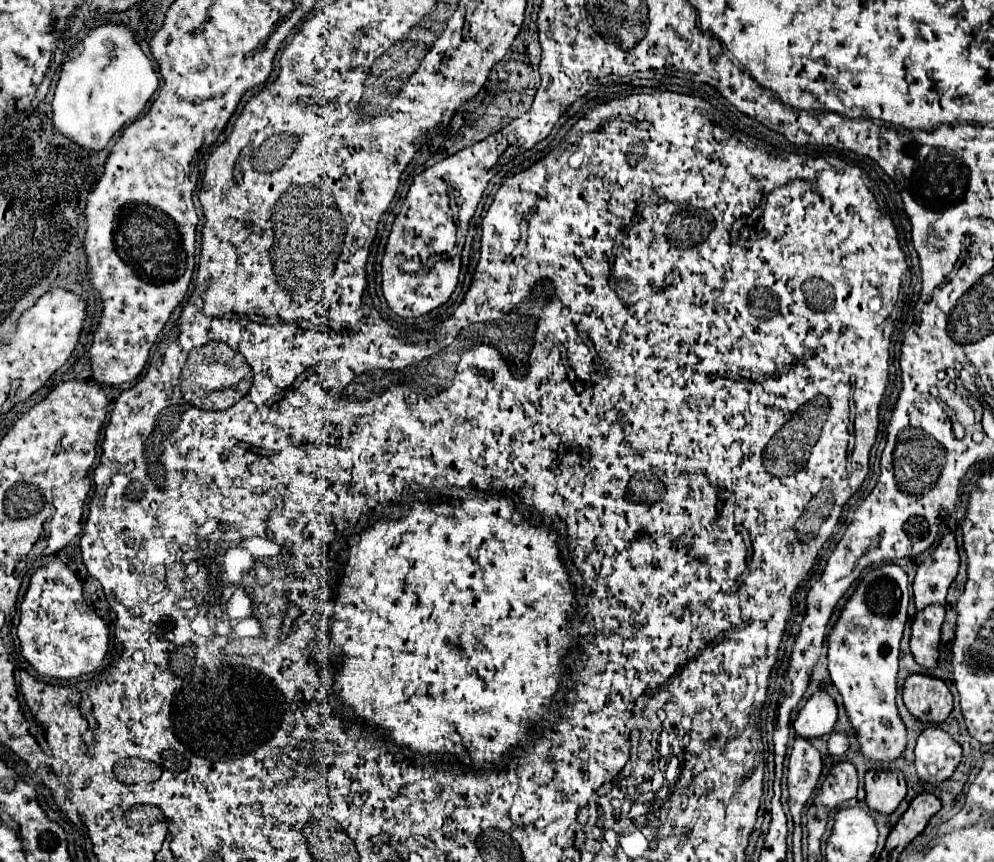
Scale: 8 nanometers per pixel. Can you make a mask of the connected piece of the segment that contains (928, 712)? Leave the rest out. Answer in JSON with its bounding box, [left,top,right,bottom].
[902,674,952,724]

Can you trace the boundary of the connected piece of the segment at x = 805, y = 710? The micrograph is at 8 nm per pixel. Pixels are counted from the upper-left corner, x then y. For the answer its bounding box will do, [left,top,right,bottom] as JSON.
[794,690,836,738]

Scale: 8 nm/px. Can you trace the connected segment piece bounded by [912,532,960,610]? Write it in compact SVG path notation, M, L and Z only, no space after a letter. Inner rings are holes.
M948 532L942 536L932 556L918 564L912 584L914 604L918 610L924 610L924 606L930 604L946 604L946 592L958 574L958 566L960 556L956 550L956 540L954 534Z

